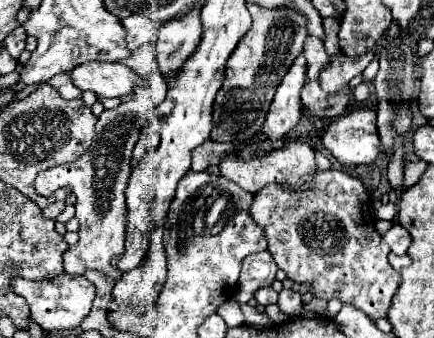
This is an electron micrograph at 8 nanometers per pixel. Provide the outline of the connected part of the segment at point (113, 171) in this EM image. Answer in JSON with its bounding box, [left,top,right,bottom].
[36,65,166,281]

